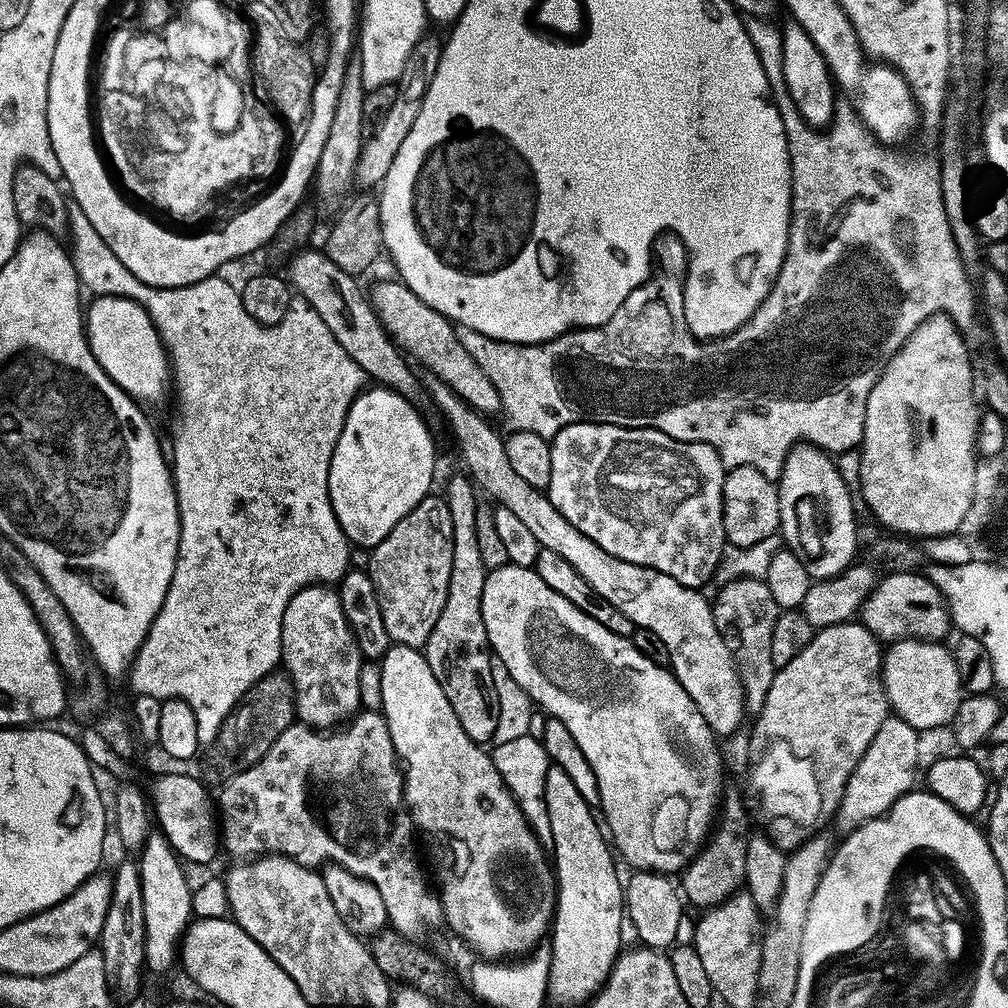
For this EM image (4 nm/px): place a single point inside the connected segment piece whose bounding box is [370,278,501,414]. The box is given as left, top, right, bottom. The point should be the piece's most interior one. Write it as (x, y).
(431, 337)

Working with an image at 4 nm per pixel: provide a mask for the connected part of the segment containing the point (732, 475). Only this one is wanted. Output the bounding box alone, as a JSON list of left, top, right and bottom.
[722,466,780,548]

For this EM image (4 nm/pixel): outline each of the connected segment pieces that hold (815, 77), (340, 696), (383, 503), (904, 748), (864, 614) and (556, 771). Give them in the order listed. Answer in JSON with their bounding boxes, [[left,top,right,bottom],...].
[[779,22,838,129],[280,586,361,730],[328,386,436,550],[835,714,920,833],[858,571,953,642],[546,766,626,1005]]

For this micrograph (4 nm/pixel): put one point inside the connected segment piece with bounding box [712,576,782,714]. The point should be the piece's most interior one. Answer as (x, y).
(744, 611)

